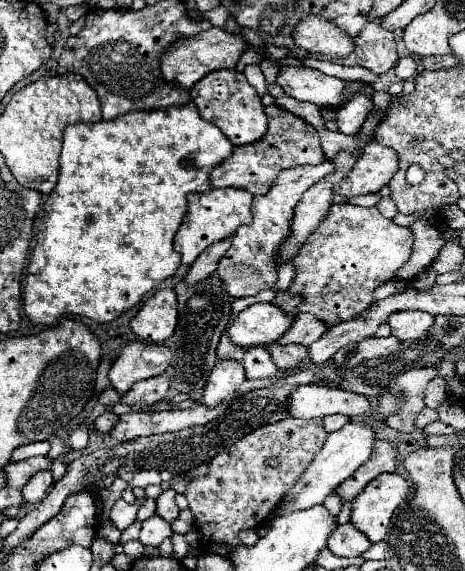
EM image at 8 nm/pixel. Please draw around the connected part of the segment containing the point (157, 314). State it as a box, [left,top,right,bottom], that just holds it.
[132,288,176,342]

